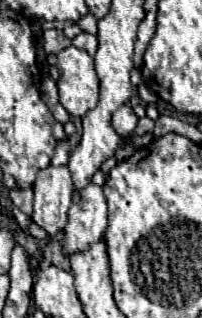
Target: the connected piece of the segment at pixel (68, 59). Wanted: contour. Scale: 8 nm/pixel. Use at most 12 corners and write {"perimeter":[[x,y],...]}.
{"perimeter":[[57,55],[61,105],[83,117],[99,99],[93,57]]}

